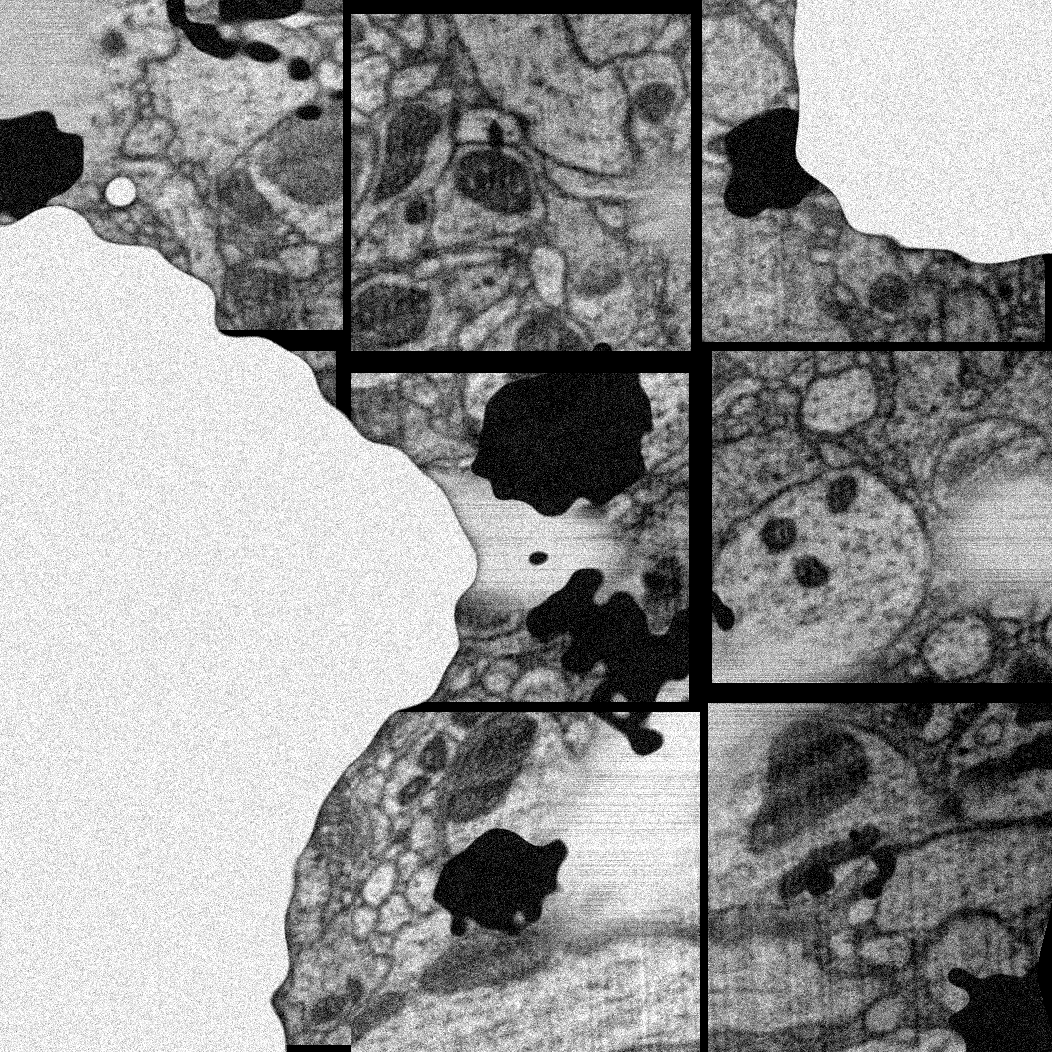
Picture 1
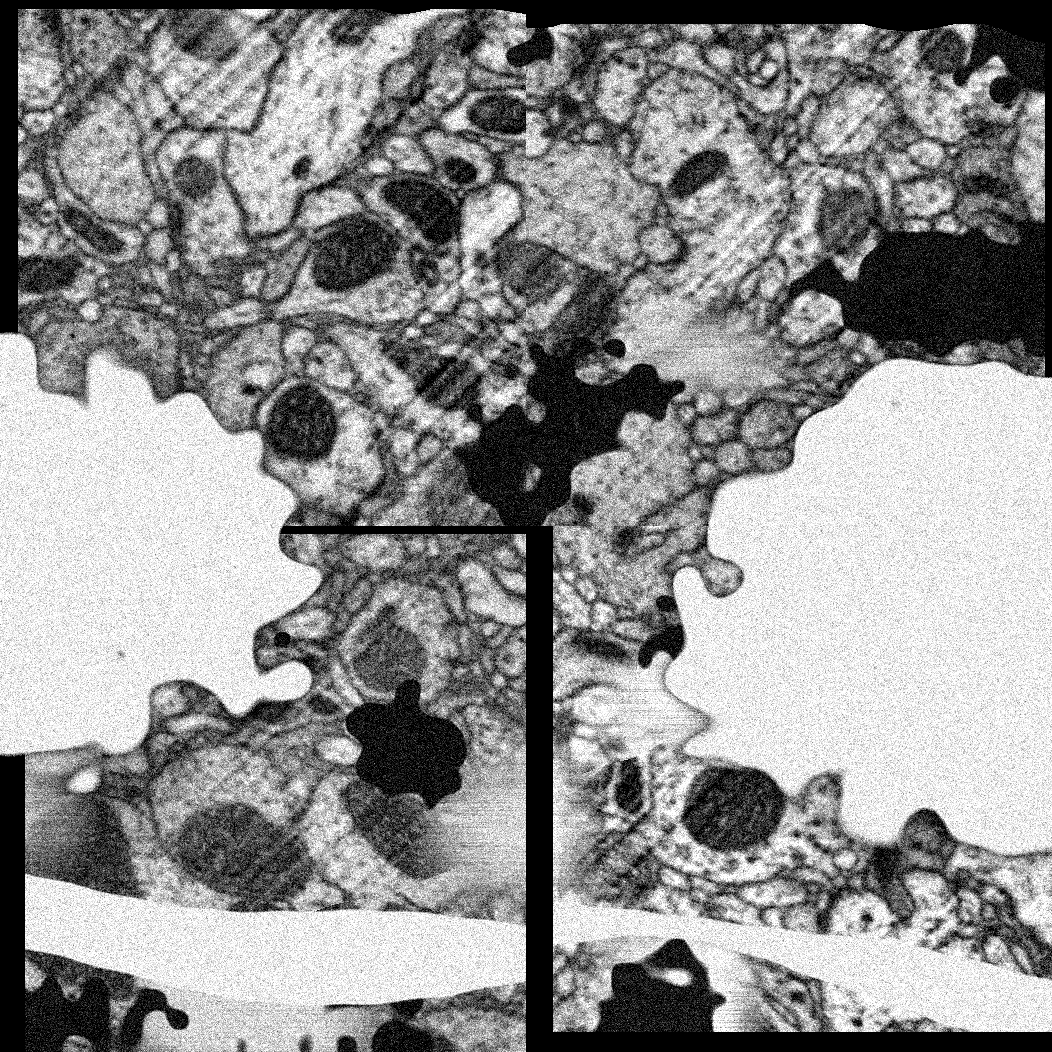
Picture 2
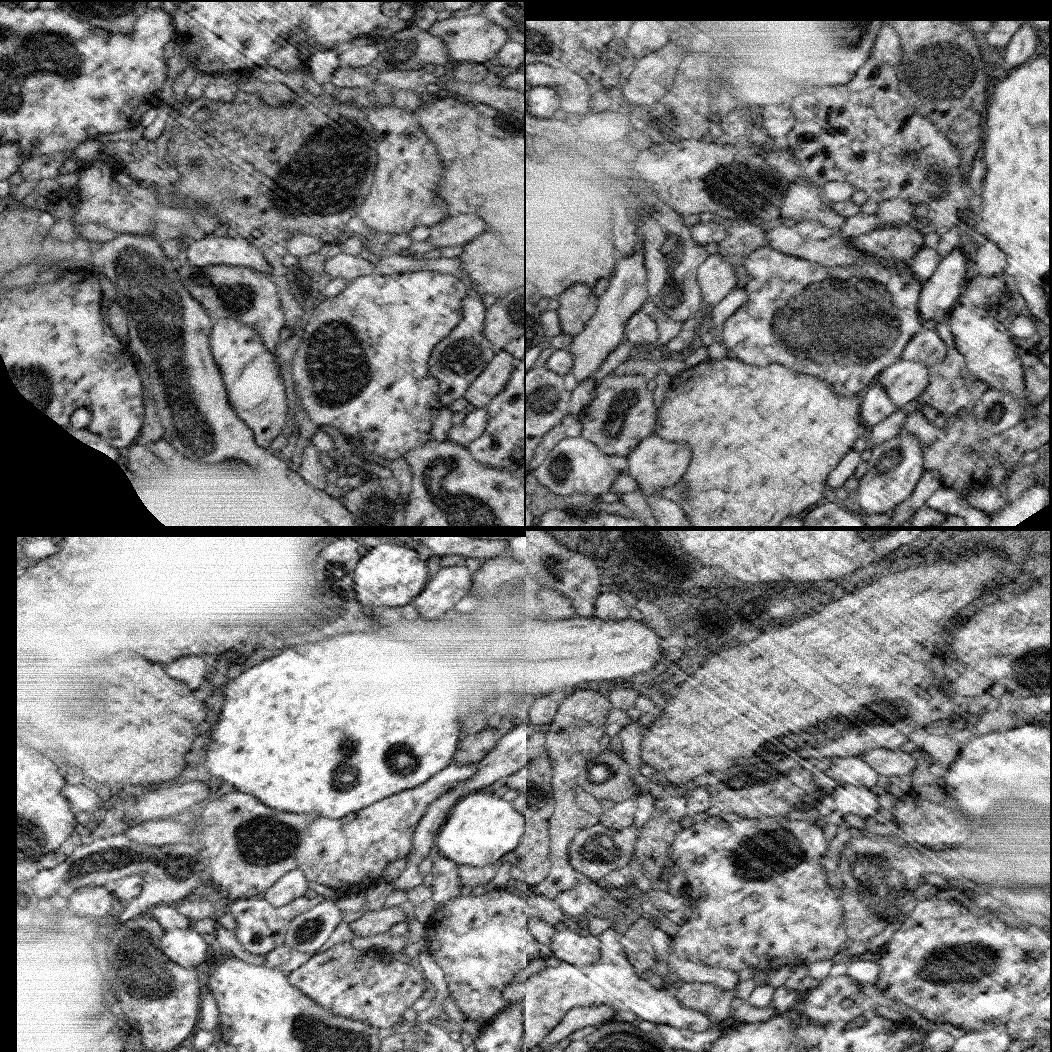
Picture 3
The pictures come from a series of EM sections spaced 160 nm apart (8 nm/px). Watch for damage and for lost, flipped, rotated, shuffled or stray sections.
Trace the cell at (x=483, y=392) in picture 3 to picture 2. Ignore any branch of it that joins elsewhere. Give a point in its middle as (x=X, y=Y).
(x=768, y=423)

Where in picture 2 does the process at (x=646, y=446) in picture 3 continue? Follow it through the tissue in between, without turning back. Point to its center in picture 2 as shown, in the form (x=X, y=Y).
(x=658, y=241)

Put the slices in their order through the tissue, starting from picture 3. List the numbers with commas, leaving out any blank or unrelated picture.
3, 1, 2

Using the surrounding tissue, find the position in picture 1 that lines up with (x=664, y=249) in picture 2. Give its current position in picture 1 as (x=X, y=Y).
(x=155, y=137)

